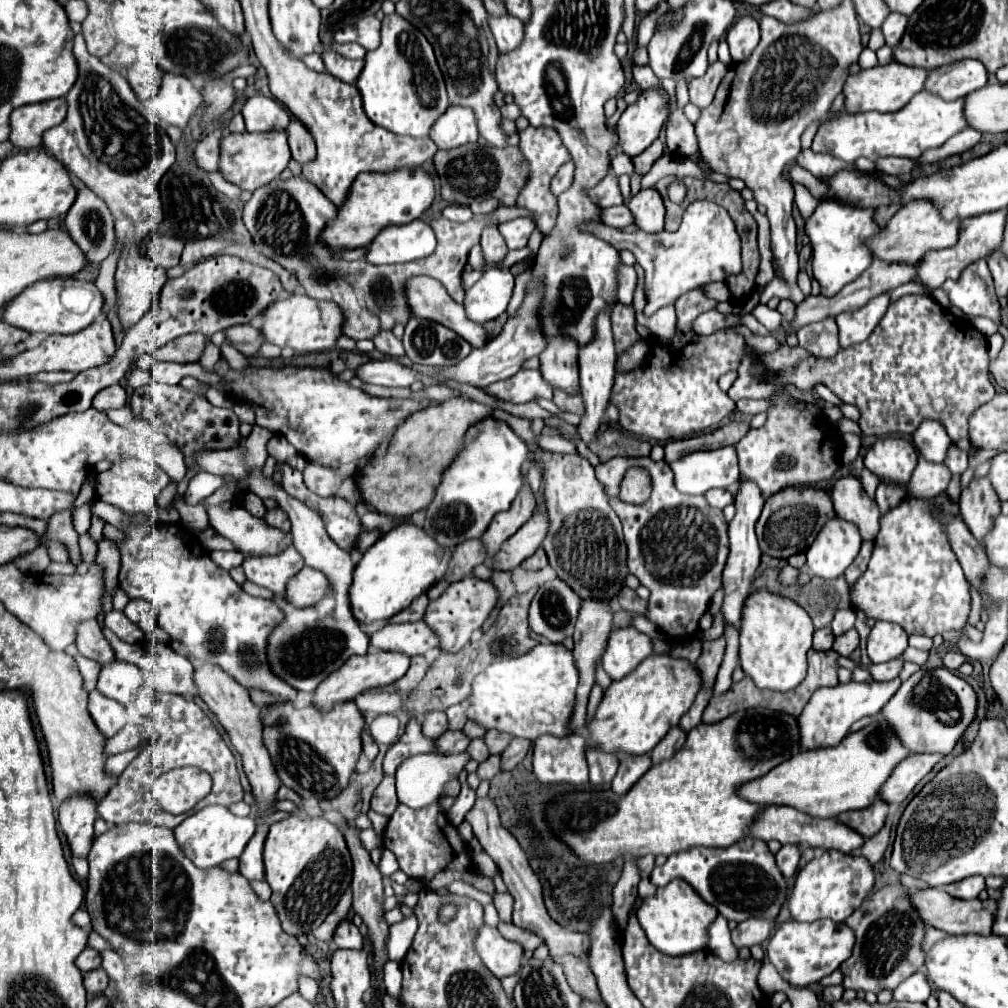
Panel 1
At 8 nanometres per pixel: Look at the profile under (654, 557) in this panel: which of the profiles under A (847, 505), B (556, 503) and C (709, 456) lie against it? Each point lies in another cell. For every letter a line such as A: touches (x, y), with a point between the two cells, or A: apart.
A: apart
B: touches (617, 517)
C: touches (675, 484)

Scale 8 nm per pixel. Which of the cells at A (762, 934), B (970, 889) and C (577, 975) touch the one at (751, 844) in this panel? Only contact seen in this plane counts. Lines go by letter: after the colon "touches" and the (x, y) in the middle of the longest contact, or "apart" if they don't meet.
A: touches (757, 917)
B: apart
C: apart

